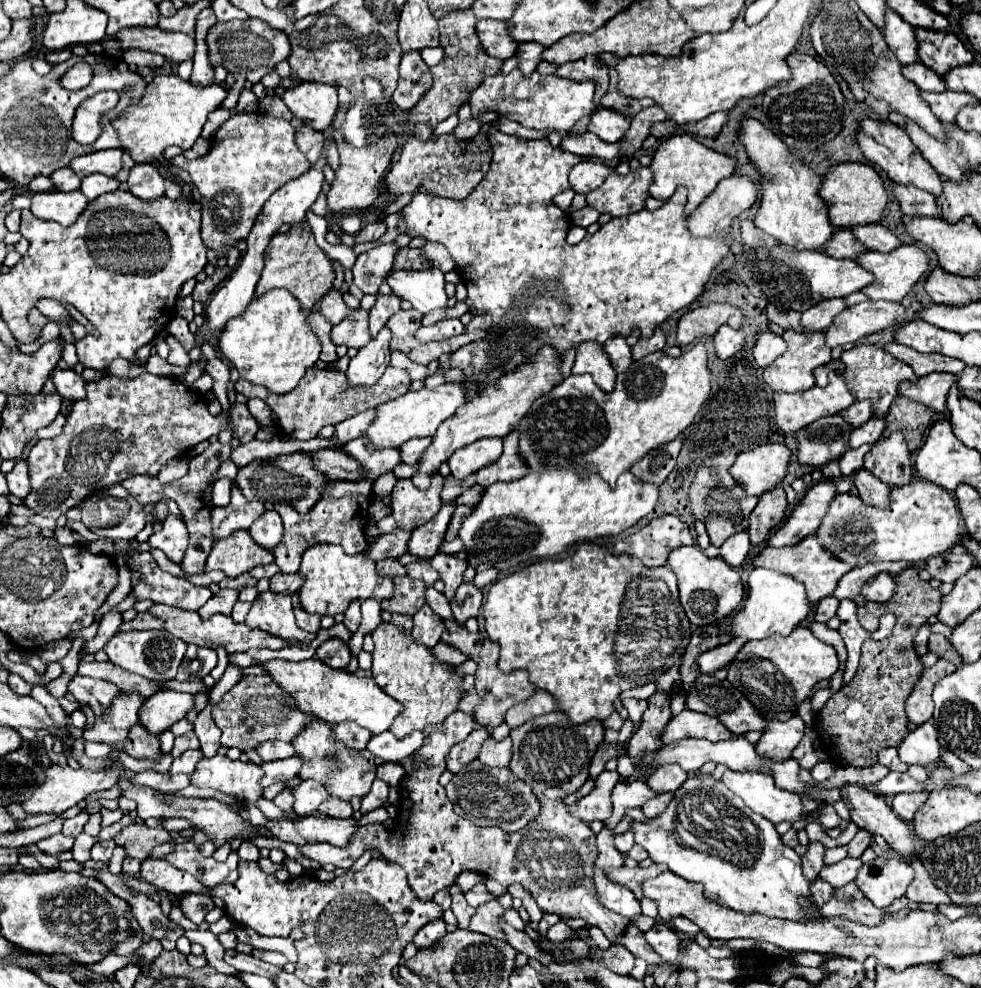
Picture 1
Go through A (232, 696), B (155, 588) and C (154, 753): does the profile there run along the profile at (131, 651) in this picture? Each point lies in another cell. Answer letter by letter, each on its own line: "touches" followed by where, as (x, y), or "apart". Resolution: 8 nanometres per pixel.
A: apart
B: apart
C: apart

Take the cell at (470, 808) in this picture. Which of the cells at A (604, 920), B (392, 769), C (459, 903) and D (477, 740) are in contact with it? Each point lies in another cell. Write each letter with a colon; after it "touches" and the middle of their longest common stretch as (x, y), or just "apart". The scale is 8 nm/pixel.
A: touches (498, 827)
B: apart
C: apart
D: touches (465, 766)

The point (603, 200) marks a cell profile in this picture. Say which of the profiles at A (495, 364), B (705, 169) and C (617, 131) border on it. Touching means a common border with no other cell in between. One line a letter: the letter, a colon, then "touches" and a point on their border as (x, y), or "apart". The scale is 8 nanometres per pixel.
A: touches (628, 213)
B: touches (652, 180)
C: apart

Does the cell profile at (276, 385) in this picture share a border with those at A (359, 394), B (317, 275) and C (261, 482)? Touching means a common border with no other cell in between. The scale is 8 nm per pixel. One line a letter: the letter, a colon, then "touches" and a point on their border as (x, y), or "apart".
A: touches (295, 386)
B: touches (288, 292)
C: apart

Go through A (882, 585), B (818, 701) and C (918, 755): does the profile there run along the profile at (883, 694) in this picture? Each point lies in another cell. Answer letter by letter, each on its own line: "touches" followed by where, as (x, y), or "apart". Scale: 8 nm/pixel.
A: touches (889, 598)
B: touches (825, 702)
C: touches (902, 739)

